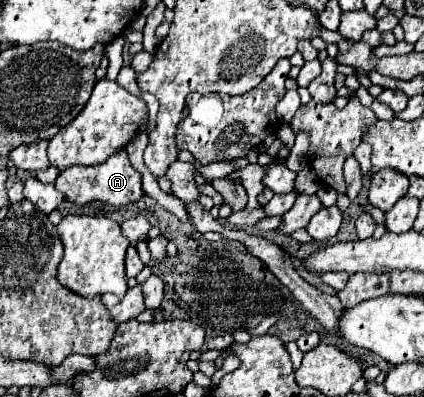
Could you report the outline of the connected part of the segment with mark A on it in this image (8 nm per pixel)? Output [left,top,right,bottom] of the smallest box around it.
[54,151,144,207]

